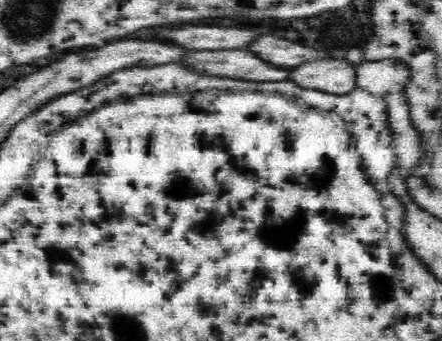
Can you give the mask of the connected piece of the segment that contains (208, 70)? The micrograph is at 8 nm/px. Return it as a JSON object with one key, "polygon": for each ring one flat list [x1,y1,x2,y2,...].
{"polygon":[[225,49,225,51,193,51,189,57,179,59,185,65,191,65,195,71,203,74,227,75,247,81,285,81,291,77,291,71,273,67,261,57,249,51]]}

